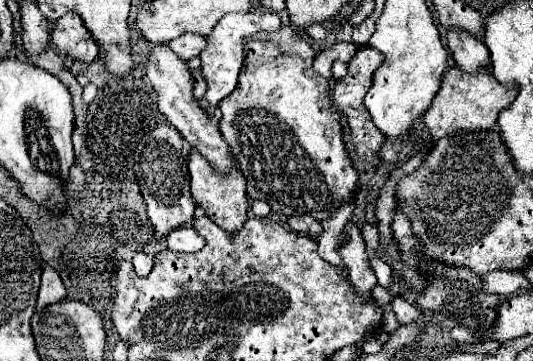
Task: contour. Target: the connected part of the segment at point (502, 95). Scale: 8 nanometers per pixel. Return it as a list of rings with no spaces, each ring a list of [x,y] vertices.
[[[456,67],[444,73],[442,87],[434,97],[430,109],[424,113],[424,123],[430,131],[432,143],[442,137],[450,137],[456,133],[470,133],[470,131],[492,131],[496,127],[498,113],[508,109],[516,97],[516,91],[498,83],[492,73],[482,71],[478,75],[468,75]]]

